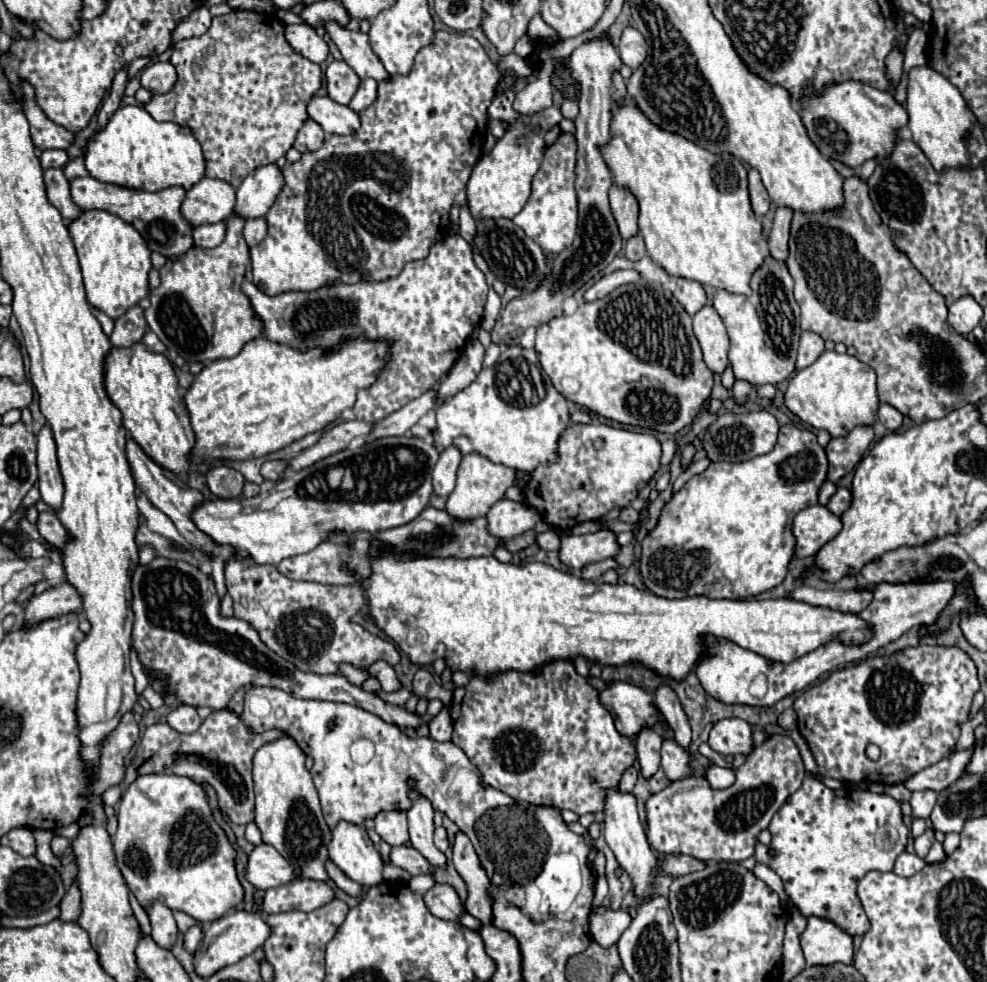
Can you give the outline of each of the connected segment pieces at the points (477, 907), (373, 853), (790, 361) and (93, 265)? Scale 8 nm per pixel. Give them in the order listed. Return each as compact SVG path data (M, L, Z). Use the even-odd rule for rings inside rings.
M458 834L454 840L452 862L468 886L466 910L478 918L482 924L492 922L492 898L490 898L490 878L478 862L478 854L466 834Z
M338 822L332 828L330 860L354 882L376 886L382 882L382 858L362 826Z
M766 256L766 262L752 274L750 288L750 296L730 294L728 290L716 290L714 296L714 308L722 316L730 336L728 358L736 378L748 380L752 386L778 384L794 372L798 340L802 334L798 326L800 308L792 294L794 282L784 262Z
M86 210L78 220L68 224L68 230L76 246L86 298L94 308L116 320L148 296L148 272L152 268L150 248L132 224L126 224L120 216L106 210Z

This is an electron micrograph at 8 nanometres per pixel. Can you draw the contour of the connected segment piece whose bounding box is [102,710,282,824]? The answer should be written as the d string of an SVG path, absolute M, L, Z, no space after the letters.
M230 710L212 712L194 734L180 734L174 728L170 728L168 724L148 726L138 748L136 748L136 756L132 758L132 762L126 770L122 784L108 788L102 794L102 802L104 802L104 806L114 806L120 800L126 786L136 780L136 776L168 772L168 774L188 776L198 784L202 784L202 782L212 784L218 794L218 806L230 818L232 824L254 822L252 756L264 742L270 742L270 740L278 738L280 734L282 734L280 730L252 734L246 730L246 726L240 722L240 718Z

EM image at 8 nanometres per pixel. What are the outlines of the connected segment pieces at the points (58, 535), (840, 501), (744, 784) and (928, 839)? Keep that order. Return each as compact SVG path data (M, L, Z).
M42 512L40 514L38 532L40 532L42 538L46 538L56 548L62 548L70 538L68 530L62 526L62 522L58 522L58 518L52 512Z
M838 488L838 492L828 502L828 510L834 512L834 514L838 514L838 516L842 516L846 512L846 508L850 506L850 502L852 502L850 490L848 488Z
M768 736L762 746L754 748L748 760L736 770L736 782L726 790L712 790L704 778L684 778L672 782L662 792L652 794L646 804L648 842L662 854L690 854L700 860L728 860L740 862L754 856L756 834L768 828L772 816L784 806L786 798L792 796L806 776L800 752L788 736Z
M926 828L926 832L914 840L916 854L918 854L920 858L926 858L926 854L928 854L930 846L934 844L934 840L936 840L936 838L934 838L934 828Z

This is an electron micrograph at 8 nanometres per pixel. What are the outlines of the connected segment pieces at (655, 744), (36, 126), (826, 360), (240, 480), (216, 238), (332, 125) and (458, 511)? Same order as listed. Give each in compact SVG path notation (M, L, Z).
M642 728L636 738L636 758L642 766L642 774L650 778L660 768L660 746L662 746L662 734L658 728Z
M22 80L20 90L22 90L22 110L24 110L26 118L28 118L30 136L32 136L34 146L38 146L40 150L48 150L48 148L66 150L72 144L74 134L46 118L42 108L36 104L34 86L30 86L26 80Z
M824 350L814 364L798 370L788 380L784 404L802 422L814 428L826 428L834 438L838 438L856 424L870 424L874 420L880 406L876 394L876 374L856 356Z
M216 466L208 472L208 488L218 498L238 498L244 488L244 476L228 466Z
M226 222L196 226L194 228L194 246L214 248L224 240L224 234L226 234Z
M314 96L308 104L308 116L316 120L324 128L324 132L338 136L352 134L360 126L358 112L334 102L328 96Z
M466 454L462 456L460 468L458 468L458 480L456 480L456 488L454 492L448 496L446 502L446 512L458 520L474 520L484 516L490 506L498 500L504 498L504 492L516 486L516 470L502 466L502 464L494 464L488 458L482 458L482 454Z

